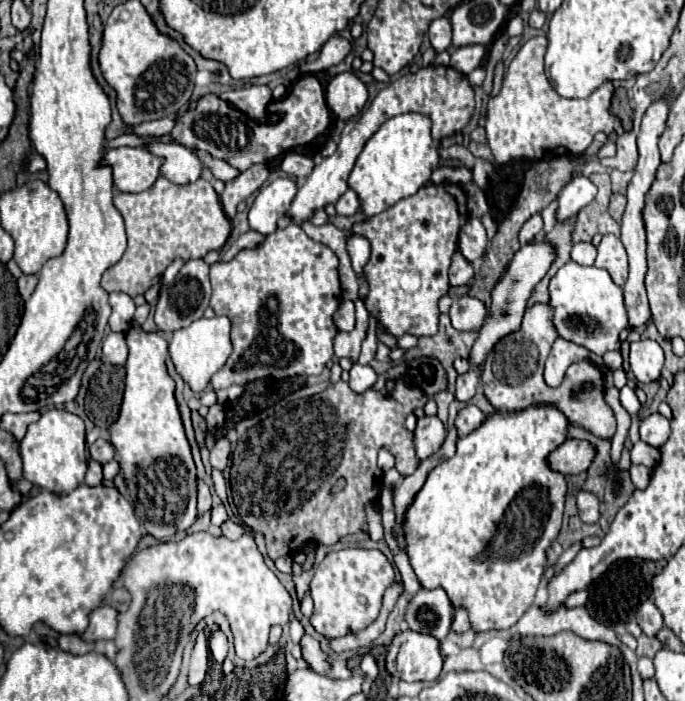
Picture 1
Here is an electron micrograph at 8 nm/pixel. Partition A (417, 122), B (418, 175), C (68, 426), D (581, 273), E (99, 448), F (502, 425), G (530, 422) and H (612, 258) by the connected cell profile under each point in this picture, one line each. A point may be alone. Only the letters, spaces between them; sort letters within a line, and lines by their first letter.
A B
C
D
E
F G
H

